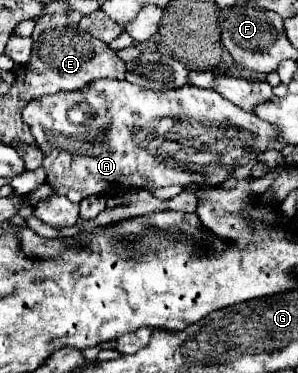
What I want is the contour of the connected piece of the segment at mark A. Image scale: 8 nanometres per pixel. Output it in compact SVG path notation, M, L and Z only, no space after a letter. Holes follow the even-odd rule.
M111 79L93 81L91 85L71 93L37 97L23 109L23 121L29 125L33 137L37 139L37 147L43 151L43 169L47 173L45 183L55 191L71 197L71 201L79 203L89 195L113 193L111 189L127 191L133 187L157 189L171 185L171 169L167 165L159 165L159 161L155 161L155 155L135 141L137 129L152 123L155 118L163 118L161 109L168 109L168 105L171 113L177 113L177 117L187 115L187 119L209 119L205 123L235 125L237 128L247 127L249 131L253 131L253 125L245 125L243 109L237 109L237 121L231 121L231 109L221 109L221 95L213 89L183 85L181 89L153 91L131 85L129 81ZM75 99L79 101L79 105L75 103ZM105 131L107 139L103 137ZM67 139L77 139L81 141L81 145L87 145L85 153L73 153L71 147L65 147Z

